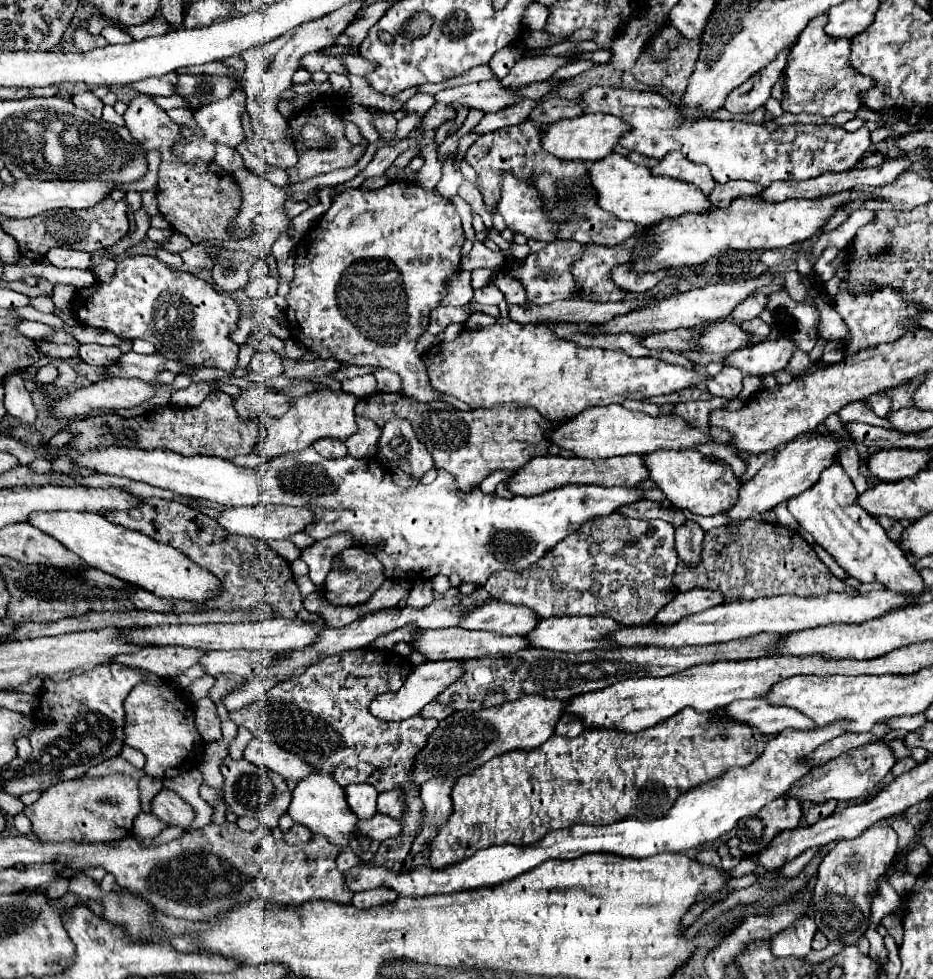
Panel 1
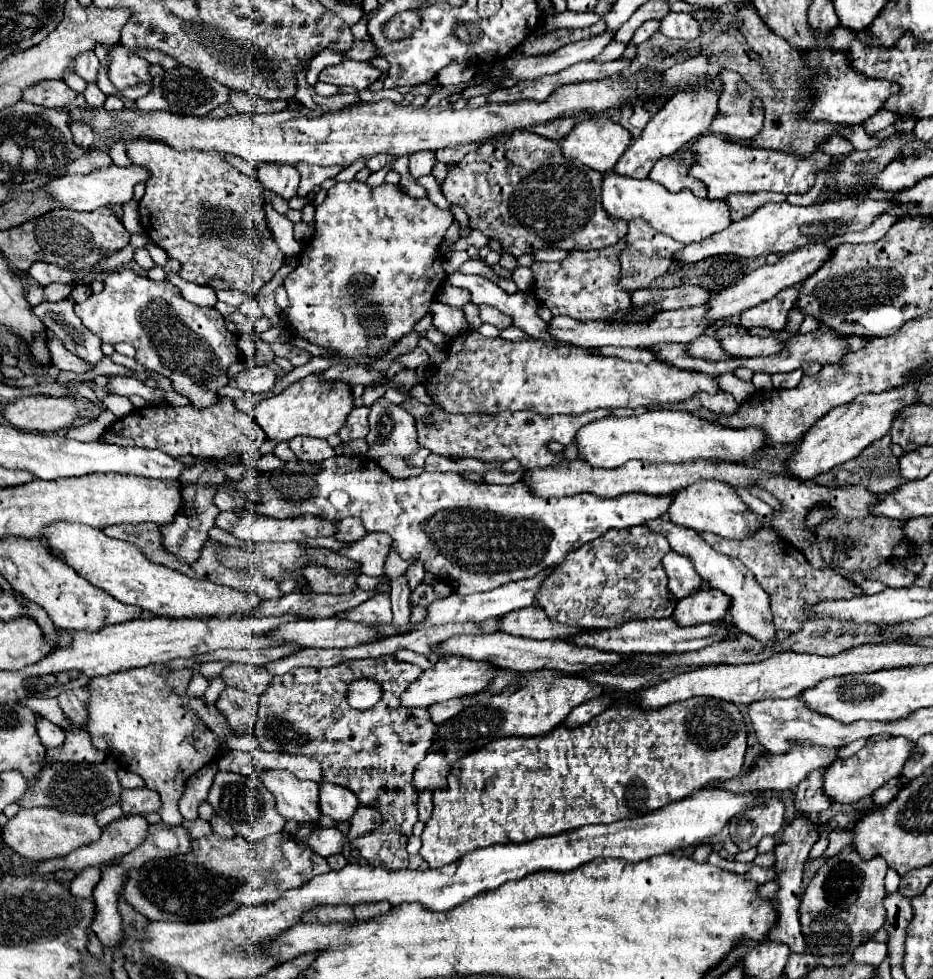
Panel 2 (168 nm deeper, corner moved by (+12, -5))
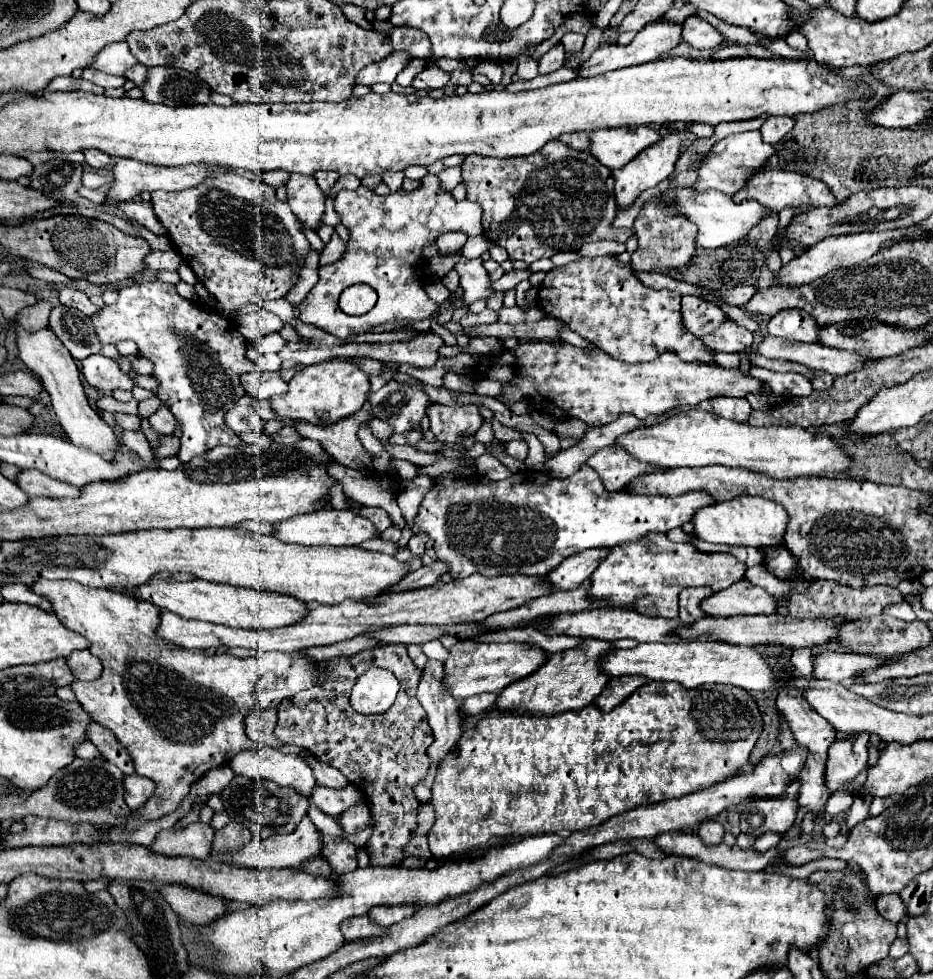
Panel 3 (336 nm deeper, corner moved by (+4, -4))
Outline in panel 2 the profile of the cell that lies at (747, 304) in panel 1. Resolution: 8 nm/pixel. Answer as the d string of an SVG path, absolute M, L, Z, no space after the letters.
M803 282L782 290L780 294L776 294L772 300L762 302L754 308L744 310L744 314L740 314L740 322L744 328L752 328L752 326L764 326L770 330L784 330L786 322L788 322L788 312L794 306L794 298L798 294L798 288Z

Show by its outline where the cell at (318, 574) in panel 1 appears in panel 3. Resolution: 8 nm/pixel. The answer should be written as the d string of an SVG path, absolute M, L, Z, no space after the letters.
M364 507L364 509L360 511L360 515L368 517L368 519L376 525L378 533L384 533L384 531L390 527L390 523L392 523L390 517L388 517L388 513L382 511L382 509L378 509L378 507Z

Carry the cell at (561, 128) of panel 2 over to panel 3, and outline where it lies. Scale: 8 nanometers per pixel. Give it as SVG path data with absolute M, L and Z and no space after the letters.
M584 131L566 133L566 135L560 135L558 139L576 151L588 151L588 145L590 145L590 135Z

